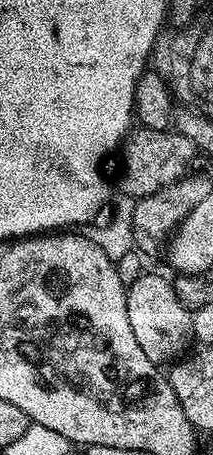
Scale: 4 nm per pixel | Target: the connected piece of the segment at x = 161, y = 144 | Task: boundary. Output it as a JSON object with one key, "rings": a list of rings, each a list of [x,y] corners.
{"rings":[[[142,125],[136,126],[121,144],[123,164],[119,167],[119,187],[126,198],[136,201],[157,193],[161,188],[188,174],[187,166],[197,156],[197,149],[189,137],[174,129],[158,131]]]}

